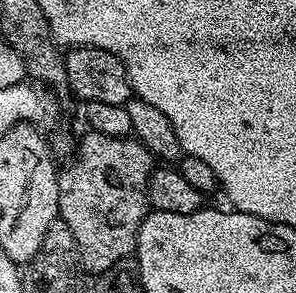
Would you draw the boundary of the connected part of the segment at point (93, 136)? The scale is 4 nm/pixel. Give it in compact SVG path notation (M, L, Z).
M83 131L76 144L76 155L72 162L58 174L58 214L61 223L72 230L76 238L79 261L87 273L97 274L116 266L127 259L138 247L138 231L146 217L146 187L148 178L156 167L156 158L146 147L130 136L112 138L108 134Z

